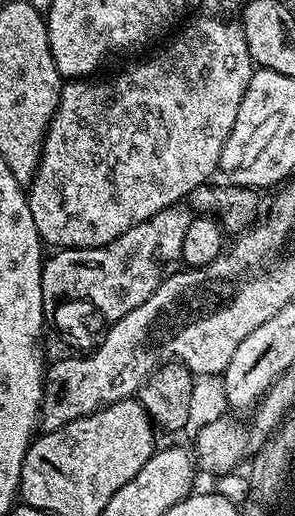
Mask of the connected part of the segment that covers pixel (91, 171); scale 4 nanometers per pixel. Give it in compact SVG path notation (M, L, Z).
M198 17L195 21L189 21L187 20L181 26L183 29L159 53L154 53L147 61L140 62L135 69L130 69L127 73L118 73L115 77L108 78L107 81L70 79L63 84L54 118L50 121L42 144L42 158L38 164L38 170L34 172L34 180L28 186L32 220L36 223L36 231L42 236L47 246L54 245L50 247L64 249L95 249L112 243L112 239L124 235L124 231L136 227L136 223L144 223L152 219L152 215L172 205L185 202L190 193L196 191L196 187L207 184L213 178L210 176L219 172L218 164L220 155L224 151L224 143L236 123L236 111L240 111L244 91L248 87L256 66L250 57L242 26L237 20L221 21L218 17Z

